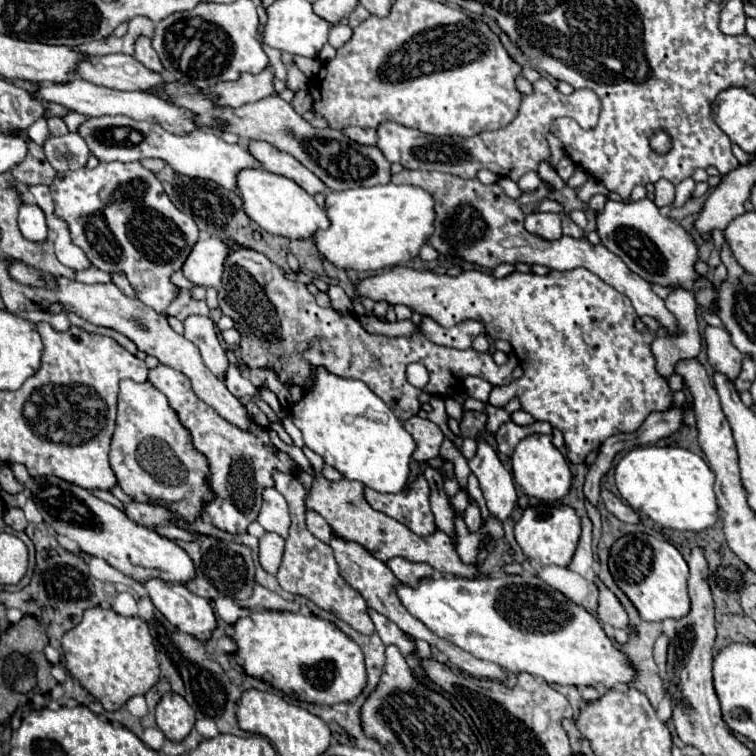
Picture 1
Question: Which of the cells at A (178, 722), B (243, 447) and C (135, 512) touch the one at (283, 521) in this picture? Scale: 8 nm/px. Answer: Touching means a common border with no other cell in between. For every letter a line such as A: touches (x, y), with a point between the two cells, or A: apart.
A: apart
B: touches (262, 501)
C: apart

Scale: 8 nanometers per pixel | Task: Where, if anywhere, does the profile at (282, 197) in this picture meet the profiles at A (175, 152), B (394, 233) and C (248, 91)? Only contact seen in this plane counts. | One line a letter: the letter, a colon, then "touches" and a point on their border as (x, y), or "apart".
A: touches (241, 170)
B: touches (323, 228)
C: apart

